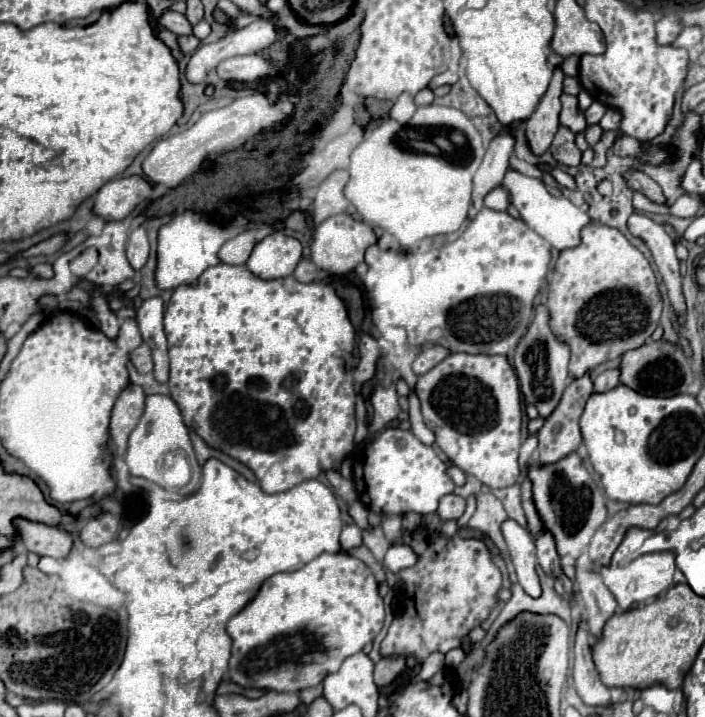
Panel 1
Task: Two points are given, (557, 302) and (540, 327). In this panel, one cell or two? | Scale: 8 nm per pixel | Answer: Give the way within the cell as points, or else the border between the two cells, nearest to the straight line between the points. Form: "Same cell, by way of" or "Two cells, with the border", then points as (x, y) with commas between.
Two cells, with the border (546, 305), (550, 310), (551, 330), (560, 339), (563, 339), (563, 342), (566, 342), (567, 346), (570, 346), (571, 357), (569, 360), (569, 373)

